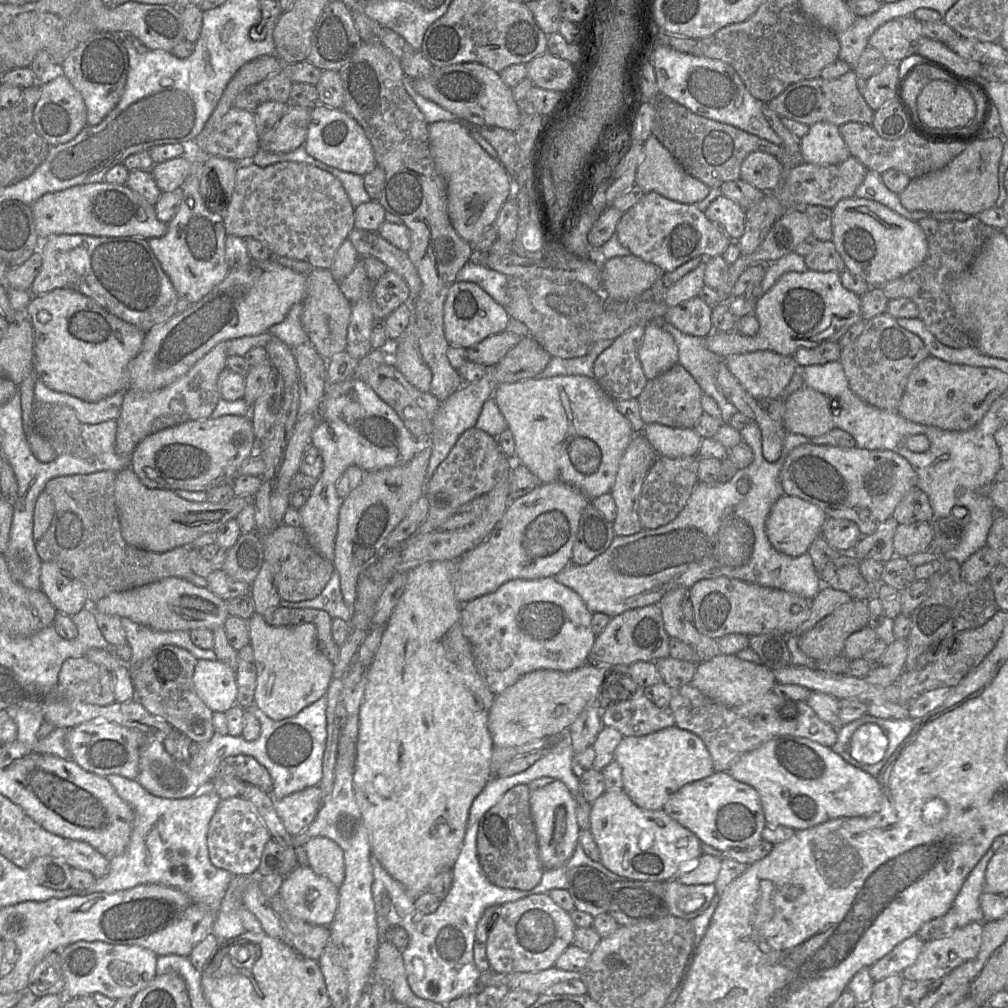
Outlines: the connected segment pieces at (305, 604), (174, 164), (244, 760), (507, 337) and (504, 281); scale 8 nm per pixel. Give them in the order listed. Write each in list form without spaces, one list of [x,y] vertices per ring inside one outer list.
[[[335,570],[322,593],[318,597],[301,602],[281,600],[279,607],[324,610],[332,619],[340,618],[347,622],[349,622],[352,617],[352,607],[346,605],[344,602],[340,589],[340,576]]]
[[[181,156],[154,164],[151,169],[151,174],[157,187],[163,194],[180,188],[190,175],[191,167],[191,160]]]
[[[237,755],[222,760],[216,769],[214,779],[223,776],[233,776],[267,793],[272,788],[272,779],[267,769],[254,757],[247,755]]]
[[[502,331],[466,349],[467,360],[485,366],[496,365],[522,336]]]
[[[468,261],[457,273],[456,281],[476,283],[505,309],[510,302],[507,294],[508,277],[484,265]]]

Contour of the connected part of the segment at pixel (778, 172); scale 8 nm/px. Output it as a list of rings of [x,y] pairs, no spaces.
[[[766,152],[749,153],[740,168],[740,179],[765,193],[776,189],[782,174],[782,163]]]

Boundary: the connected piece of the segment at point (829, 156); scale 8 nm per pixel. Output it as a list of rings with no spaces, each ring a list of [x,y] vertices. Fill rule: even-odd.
[[[817,122],[810,125],[807,134],[800,139],[800,150],[805,163],[819,166],[839,164],[850,157],[839,126],[828,122]]]

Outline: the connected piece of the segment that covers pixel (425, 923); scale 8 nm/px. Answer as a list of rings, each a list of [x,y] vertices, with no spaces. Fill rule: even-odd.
[[[567,732],[560,736],[548,747],[546,754],[532,766],[509,777],[492,777],[475,798],[469,811],[463,847],[452,868],[452,887],[434,913],[427,915],[420,913],[415,907],[415,899],[387,872],[380,861],[373,854],[371,855],[374,882],[381,883],[383,886],[378,916],[387,916],[389,910],[390,912],[396,910],[396,917],[403,917],[403,920],[395,921],[394,926],[401,927],[408,933],[409,943],[401,954],[408,984],[419,998],[447,1005],[453,999],[469,996],[478,990],[477,982],[481,972],[474,963],[473,946],[479,919],[491,906],[502,906],[528,897],[528,894],[532,893],[533,889],[501,888],[488,880],[479,861],[477,833],[482,817],[516,785],[529,784],[537,778],[547,776],[564,782],[574,797],[580,793],[579,777],[574,774],[571,766],[575,752],[571,747]]]

